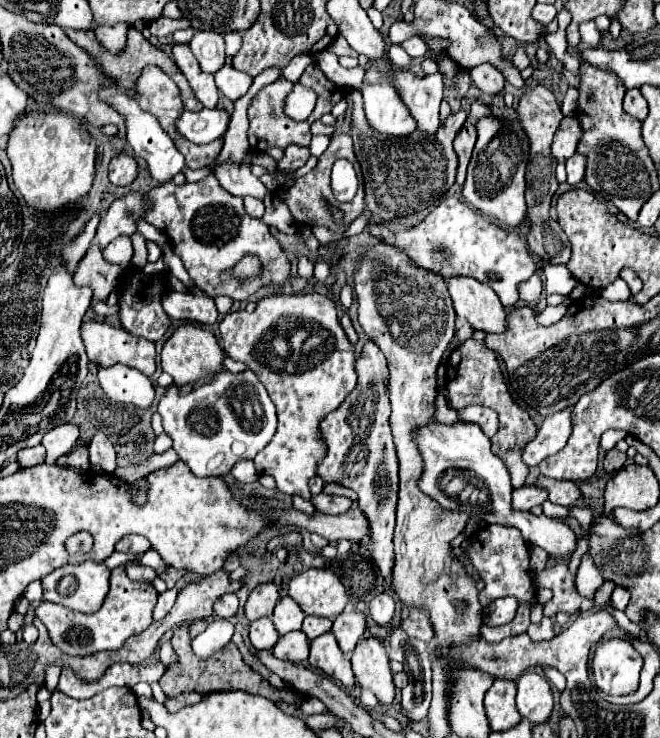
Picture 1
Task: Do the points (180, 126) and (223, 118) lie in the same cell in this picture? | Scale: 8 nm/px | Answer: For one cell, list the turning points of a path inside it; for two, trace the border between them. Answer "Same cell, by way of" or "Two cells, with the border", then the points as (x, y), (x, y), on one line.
Same cell, by way of (197, 135), (219, 125)

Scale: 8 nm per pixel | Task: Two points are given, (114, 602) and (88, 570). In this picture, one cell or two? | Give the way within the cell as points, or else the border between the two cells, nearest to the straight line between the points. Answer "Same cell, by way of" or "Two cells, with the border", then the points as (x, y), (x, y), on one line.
Two cells, with the border (43, 600), (58, 603), (71, 611), (78, 611), (84, 614), (96, 613), (101, 608), (101, 605), (103, 605), (105, 597), (109, 592), (110, 570)

